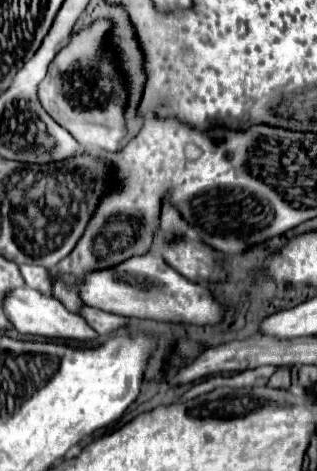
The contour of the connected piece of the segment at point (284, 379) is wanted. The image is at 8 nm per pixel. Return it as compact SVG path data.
M277 370L277 374L273 374L273 378L269 380L271 388L279 388L279 390L287 390L291 386L291 378L287 370Z

